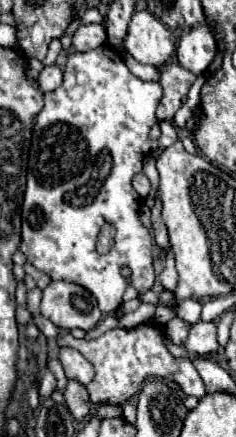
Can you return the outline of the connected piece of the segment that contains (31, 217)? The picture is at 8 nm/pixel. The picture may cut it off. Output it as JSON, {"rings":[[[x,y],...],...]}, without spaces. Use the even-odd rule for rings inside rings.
{"rings":[[[99,46],[91,52],[73,52],[67,56],[67,64],[65,64],[65,70],[63,70],[63,84],[55,90],[55,92],[49,92],[45,94],[45,106],[41,108],[41,112],[35,116],[35,126],[33,126],[33,138],[31,138],[31,150],[29,150],[29,168],[27,168],[27,188],[25,188],[25,200],[23,200],[23,208],[21,208],[21,214],[23,214],[23,238],[21,238],[21,246],[19,250],[27,256],[27,260],[41,272],[45,272],[51,280],[67,280],[67,282],[75,282],[75,284],[83,284],[83,288],[87,288],[99,302],[99,310],[102,314],[113,314],[122,304],[123,292],[127,288],[127,280],[121,276],[121,266],[129,266],[131,272],[133,272],[133,286],[135,290],[141,294],[141,292],[147,292],[153,282],[155,282],[155,274],[153,274],[153,258],[151,258],[151,248],[153,248],[153,236],[149,234],[149,230],[141,224],[139,220],[139,204],[141,204],[141,198],[139,194],[133,190],[131,186],[131,178],[141,170],[141,164],[143,164],[143,152],[151,152],[153,148],[161,146],[161,148],[167,148],[171,144],[175,144],[177,140],[177,130],[173,128],[171,122],[161,122],[161,136],[159,140],[153,140],[149,136],[151,132],[151,126],[157,124],[155,120],[155,108],[161,100],[161,84],[159,82],[145,82],[145,80],[139,80],[137,76],[131,74],[131,70],[123,64],[123,58],[111,48],[111,46]],[[103,222],[111,222],[117,230],[115,234],[115,244],[111,248],[109,254],[99,254],[95,250],[95,240],[97,240],[97,234],[103,226]]]}

